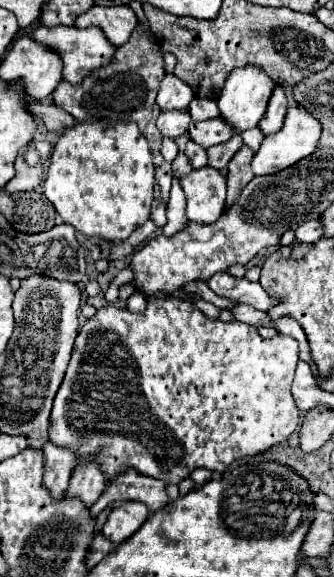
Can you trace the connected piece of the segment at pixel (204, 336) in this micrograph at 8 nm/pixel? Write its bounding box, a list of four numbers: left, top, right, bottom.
[50,296,300,484]

